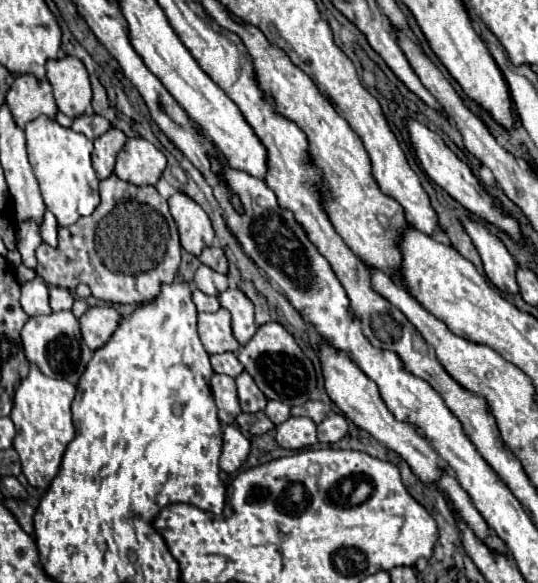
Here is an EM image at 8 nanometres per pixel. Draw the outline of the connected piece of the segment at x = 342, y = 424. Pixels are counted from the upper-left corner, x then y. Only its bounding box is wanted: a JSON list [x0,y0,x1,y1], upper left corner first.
[317,413,347,443]

